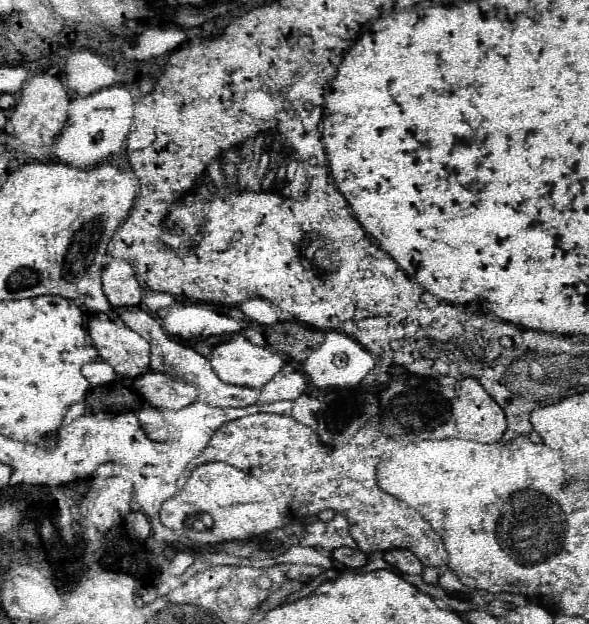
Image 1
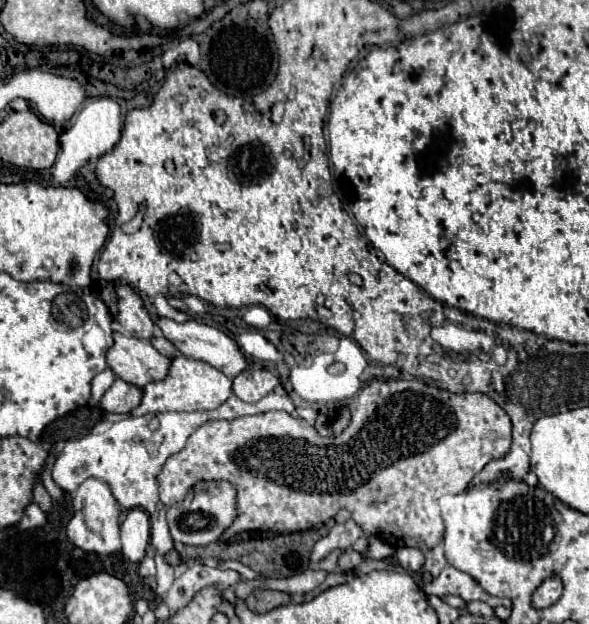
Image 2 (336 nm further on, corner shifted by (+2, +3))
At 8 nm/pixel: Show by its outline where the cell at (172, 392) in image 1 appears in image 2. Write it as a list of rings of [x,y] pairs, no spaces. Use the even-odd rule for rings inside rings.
[[[116,379],[112,387],[104,393],[100,407],[108,413],[130,413],[142,403],[144,391],[122,379]]]

